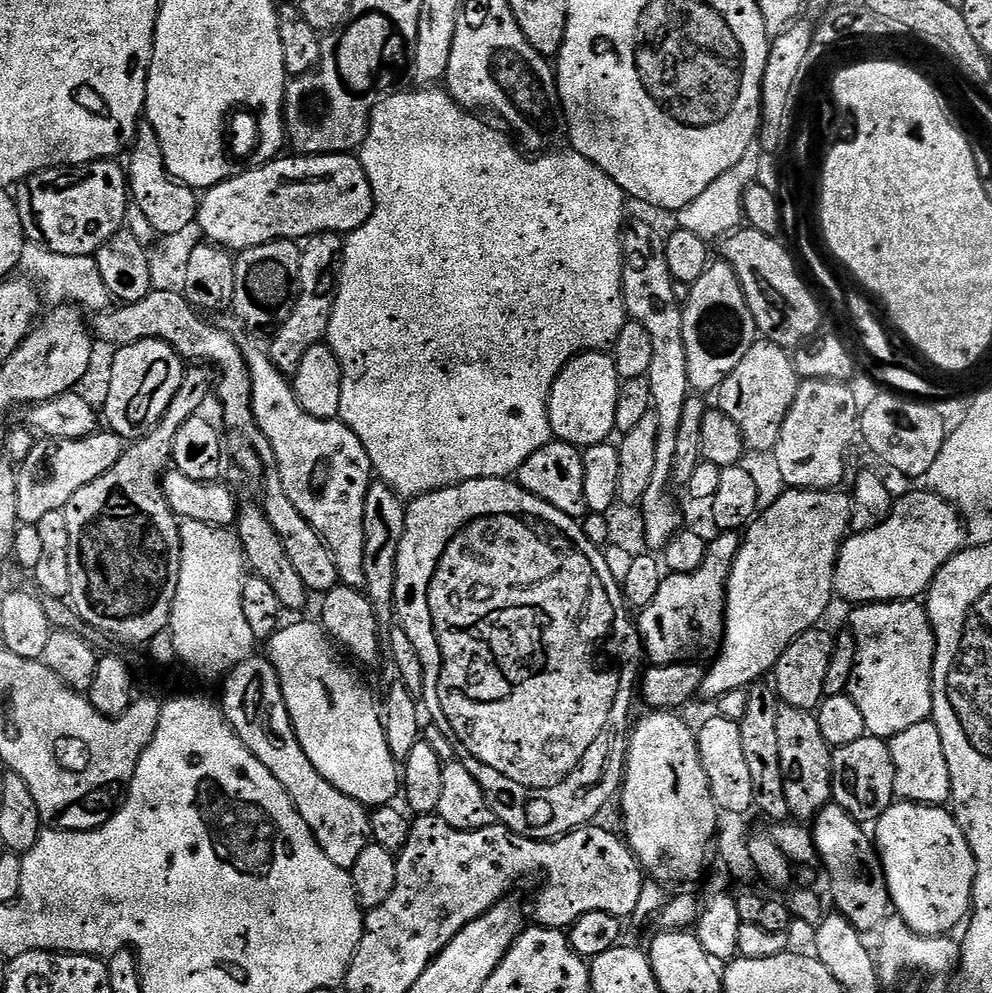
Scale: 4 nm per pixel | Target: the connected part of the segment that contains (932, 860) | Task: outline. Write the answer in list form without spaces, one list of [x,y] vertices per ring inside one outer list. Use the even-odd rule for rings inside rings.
[[[908,800],[893,802],[875,821],[874,848],[880,852],[879,867],[884,869],[888,899],[895,915],[900,916],[917,936],[948,936],[965,923],[972,911],[972,887],[976,881],[976,859],[970,850],[963,827],[947,807],[935,804],[911,804]]]

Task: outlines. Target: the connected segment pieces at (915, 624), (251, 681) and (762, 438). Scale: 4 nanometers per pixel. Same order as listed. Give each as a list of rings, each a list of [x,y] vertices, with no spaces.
[[[919,599],[914,600],[885,600],[874,604],[861,604],[851,609],[852,617],[849,618],[847,627],[852,637],[856,639],[856,661],[854,670],[850,674],[848,691],[846,695],[858,706],[862,719],[866,721],[866,733],[870,736],[877,736],[880,740],[891,740],[892,737],[902,734],[902,730],[910,730],[918,722],[929,719],[932,714],[932,663],[936,660],[936,636],[932,633],[932,624],[928,620],[927,607]]]
[[[253,654],[231,669],[223,680],[222,707],[228,725],[236,731],[238,738],[242,738],[250,754],[254,754],[254,758],[258,758],[258,762],[262,762],[262,766],[266,766],[266,770],[270,770],[270,774],[282,782],[298,814],[302,814],[302,822],[310,826],[326,858],[330,858],[334,866],[351,870],[354,862],[358,862],[358,854],[362,854],[370,842],[369,809],[342,794],[342,790],[330,786],[330,782],[326,782],[318,770],[314,770],[310,758],[306,758],[306,750],[302,750],[286,710],[282,686],[274,666],[263,655]]]
[[[757,342],[746,350],[746,358],[738,362],[718,389],[719,411],[727,414],[738,426],[745,449],[771,453],[782,434],[786,414],[792,408],[796,391],[802,383],[797,375],[793,357],[777,344]]]

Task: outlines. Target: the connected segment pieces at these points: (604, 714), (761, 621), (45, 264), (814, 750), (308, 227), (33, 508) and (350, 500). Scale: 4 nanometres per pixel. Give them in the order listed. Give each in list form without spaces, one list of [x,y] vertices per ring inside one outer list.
[[[478,478],[477,480],[462,481],[464,488],[439,488],[437,492],[428,492],[424,496],[415,497],[407,505],[408,513],[406,514],[406,526],[402,534],[402,542],[398,546],[398,566],[396,567],[396,599],[394,601],[394,616],[398,621],[399,627],[403,628],[406,638],[410,638],[410,642],[414,646],[414,650],[418,654],[418,658],[422,662],[422,670],[424,671],[424,694],[422,697],[423,707],[432,715],[432,720],[436,723],[436,728],[449,740],[452,744],[457,744],[455,759],[466,766],[466,770],[470,770],[470,774],[478,782],[478,786],[482,786],[482,790],[486,794],[486,798],[492,807],[493,817],[499,823],[505,826],[512,832],[515,832],[517,837],[525,840],[554,840],[558,836],[564,835],[566,832],[571,832],[574,828],[583,828],[592,820],[604,807],[608,804],[608,799],[615,797],[622,787],[624,778],[624,765],[628,759],[628,741],[630,739],[630,720],[628,724],[628,711],[632,708],[632,695],[634,689],[630,686],[630,680],[624,678],[626,668],[638,668],[638,664],[604,664],[598,662],[596,658],[596,666],[590,666],[590,658],[592,658],[592,650],[594,644],[598,644],[598,640],[608,634],[608,636],[618,636],[618,614],[626,614],[626,610],[618,610],[614,604],[626,604],[625,602],[614,602],[614,596],[608,590],[608,576],[611,573],[610,567],[606,564],[606,558],[603,551],[592,552],[592,546],[588,545],[592,536],[584,540],[585,536],[580,536],[580,532],[576,532],[575,519],[564,520],[562,510],[558,510],[554,506],[550,506],[542,498],[538,498],[534,494],[530,494],[524,488],[521,488],[512,478]]]
[[[815,488],[784,490],[768,509],[765,507],[747,525],[728,579],[724,635],[718,645],[720,653],[712,665],[707,665],[699,690],[701,697],[718,698],[735,688],[755,685],[759,676],[767,672],[769,675],[775,669],[778,658],[782,658],[790,642],[821,623],[819,620],[823,618],[828,603],[834,600],[836,557],[840,555],[840,546],[849,535],[852,523],[852,497],[847,491],[840,491]]]
[[[36,242],[25,243],[24,253],[20,256],[18,265],[19,271],[27,279],[36,285],[41,297],[45,301],[49,300],[49,305],[58,304],[75,304],[81,309],[87,310],[89,313],[95,314],[105,311],[110,304],[110,295],[106,288],[105,282],[102,280],[101,274],[98,272],[95,256],[71,256],[70,254],[54,254],[50,249],[41,246]]]
[[[786,703],[780,704],[778,710],[778,758],[782,762],[782,782],[786,790],[786,802],[788,803],[788,811],[797,821],[811,821],[827,804],[832,800],[832,749],[829,748],[826,738],[822,738],[822,730],[818,730],[818,722],[815,715],[807,708],[795,708]]]
[[[352,154],[330,156],[289,155],[289,160],[277,158],[253,167],[253,172],[241,171],[229,180],[207,189],[198,204],[198,228],[211,243],[229,250],[262,246],[275,240],[303,241],[319,232],[347,234],[362,226],[372,213],[372,187],[366,170]]]
[[[101,430],[77,440],[41,439],[30,454],[19,461],[16,472],[16,519],[21,525],[36,525],[43,516],[64,509],[82,486],[94,482],[118,462],[125,441],[111,430]]]
[[[221,315],[218,327],[235,338],[237,346],[244,355],[252,383],[252,413],[261,434],[268,439],[276,455],[275,467],[280,471],[286,498],[290,498],[290,502],[298,506],[298,514],[302,514],[302,518],[306,518],[306,522],[310,522],[310,526],[314,526],[314,530],[318,530],[318,534],[326,542],[338,566],[340,584],[345,588],[363,589],[366,582],[366,570],[362,570],[362,553],[366,547],[366,534],[362,530],[362,510],[366,510],[366,494],[373,482],[374,473],[370,458],[358,434],[354,434],[354,430],[346,427],[344,421],[339,418],[323,420],[306,414],[306,410],[298,402],[295,390],[292,389],[289,377],[281,372],[280,367],[268,357],[263,347],[259,348],[248,337],[251,335],[235,315]]]

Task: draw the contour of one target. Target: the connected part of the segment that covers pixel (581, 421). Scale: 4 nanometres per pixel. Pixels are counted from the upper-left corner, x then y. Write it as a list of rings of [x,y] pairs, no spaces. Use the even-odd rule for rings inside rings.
[[[607,351],[581,352],[572,357],[556,375],[548,395],[548,421],[553,437],[581,450],[605,443],[611,437],[608,435],[616,432],[614,410],[618,407],[621,383],[615,359]]]

